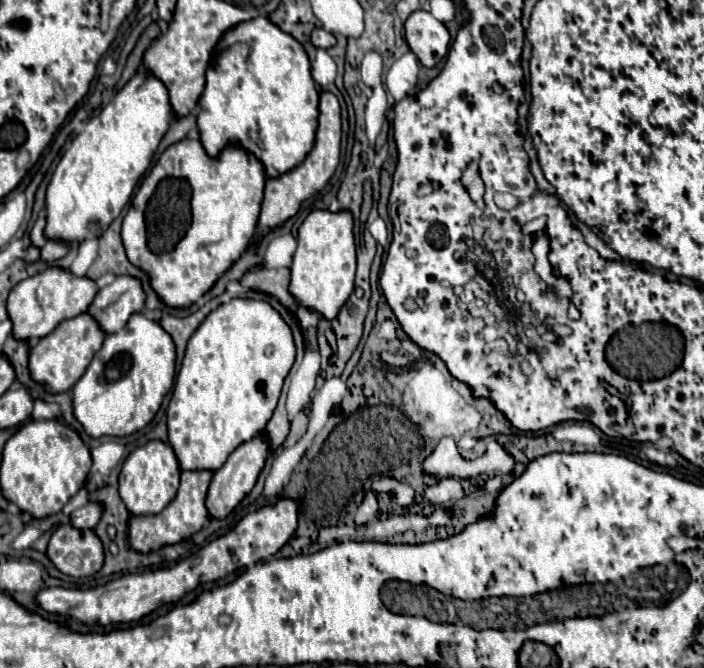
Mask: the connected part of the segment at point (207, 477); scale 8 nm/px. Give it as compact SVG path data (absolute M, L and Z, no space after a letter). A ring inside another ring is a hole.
M210 470L182 472L182 480L180 480L180 488L178 488L176 498L160 514L130 516L130 520L128 520L128 542L134 536L134 548L138 552L150 552L150 550L158 550L160 546L166 546L166 544L176 544L176 542L196 534L204 526L204 522L208 520L206 492L208 492L210 480L212 480Z

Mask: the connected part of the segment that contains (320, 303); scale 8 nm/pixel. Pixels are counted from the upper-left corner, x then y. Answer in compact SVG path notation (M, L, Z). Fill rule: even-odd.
M312 210L298 228L298 248L292 262L290 292L302 306L320 312L328 320L336 318L342 304L354 292L356 246L352 230L354 216L350 210Z

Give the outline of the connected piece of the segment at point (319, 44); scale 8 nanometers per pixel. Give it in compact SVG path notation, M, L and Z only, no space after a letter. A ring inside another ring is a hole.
M314 28L312 34L310 34L310 40L312 40L312 44L316 48L330 48L330 46L334 46L337 42L330 32L326 32L322 28Z

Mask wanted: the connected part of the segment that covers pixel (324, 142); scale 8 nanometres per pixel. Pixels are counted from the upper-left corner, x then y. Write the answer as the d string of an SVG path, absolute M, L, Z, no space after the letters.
M322 90L318 110L320 110L318 130L316 130L316 140L314 140L312 150L292 170L280 174L278 178L266 180L264 202L262 202L262 212L260 212L260 220L258 220L258 234L266 234L270 228L280 226L284 220L294 216L306 198L310 198L320 188L324 188L324 184L330 180L330 176L334 174L334 170L338 166L338 158L340 158L340 104L338 104L338 98L332 92Z

